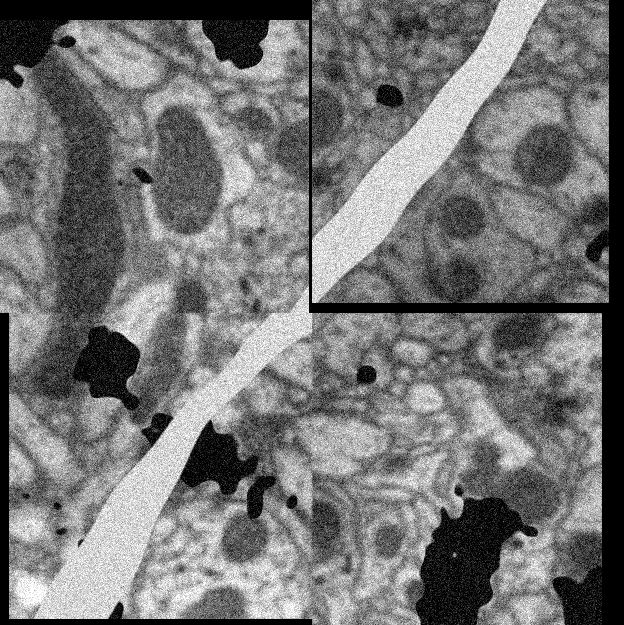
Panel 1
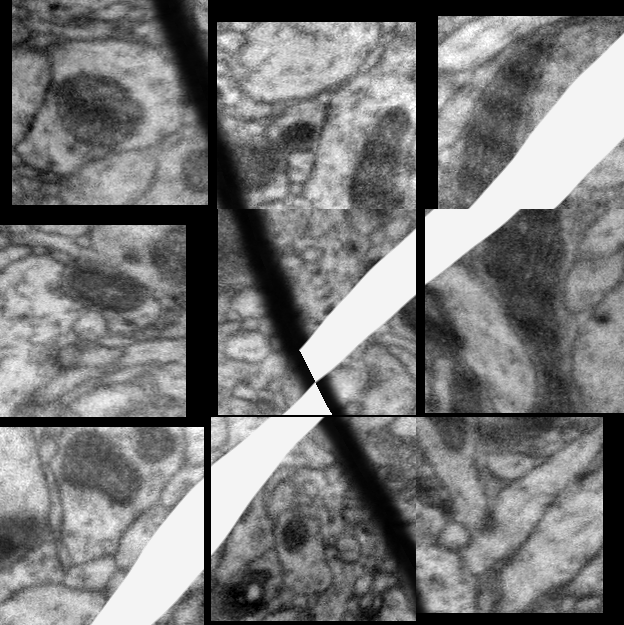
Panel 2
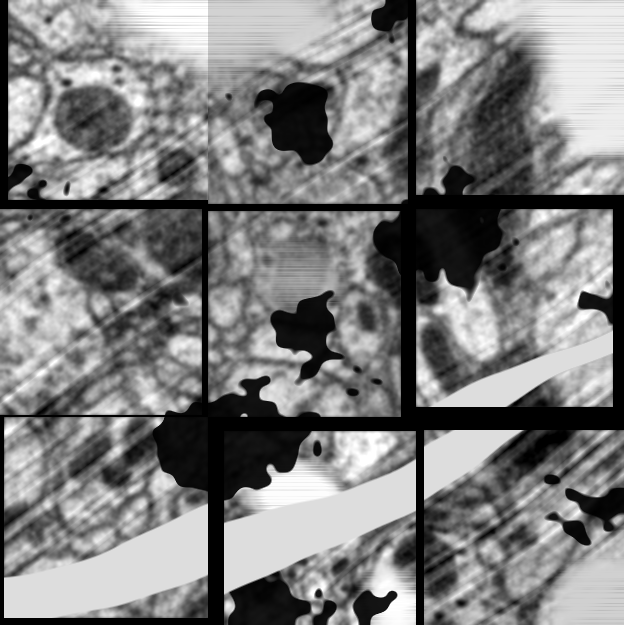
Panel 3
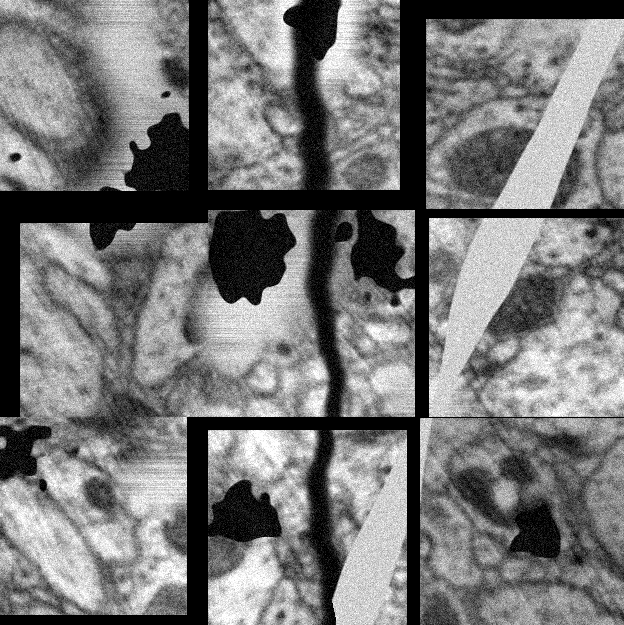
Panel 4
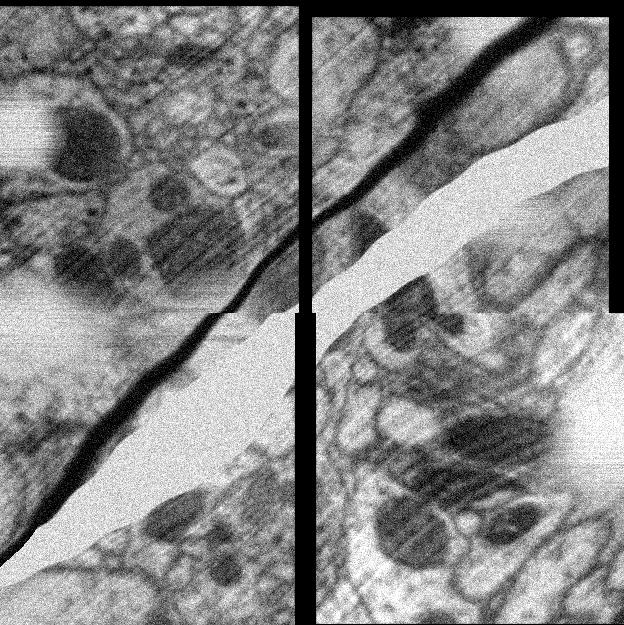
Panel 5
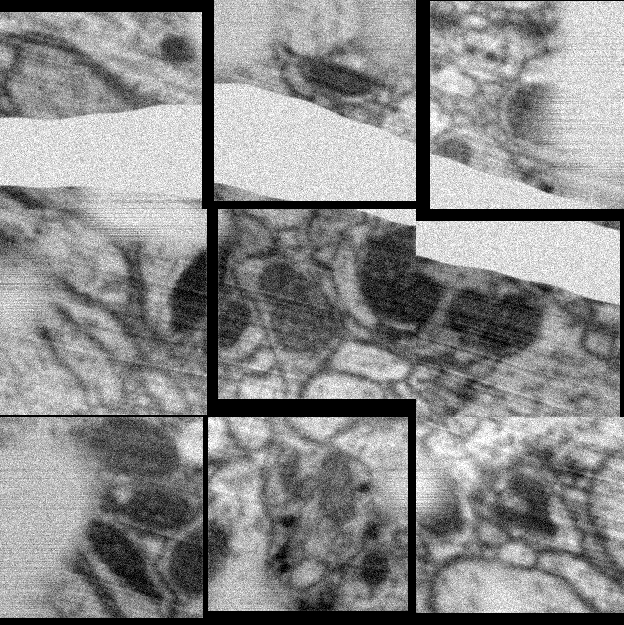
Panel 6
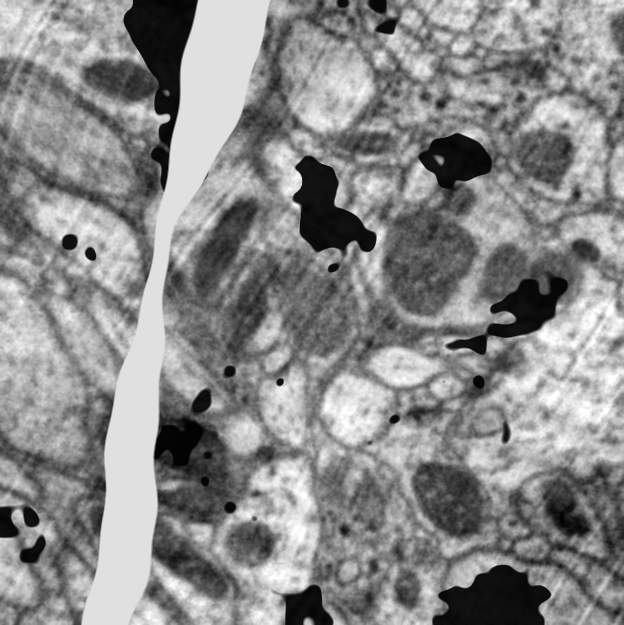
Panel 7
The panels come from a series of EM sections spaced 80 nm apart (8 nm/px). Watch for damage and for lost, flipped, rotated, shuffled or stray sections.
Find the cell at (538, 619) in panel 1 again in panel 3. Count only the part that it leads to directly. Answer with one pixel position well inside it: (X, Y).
(99, 541)

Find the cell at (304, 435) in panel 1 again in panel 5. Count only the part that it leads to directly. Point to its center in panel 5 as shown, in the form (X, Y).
(279, 424)

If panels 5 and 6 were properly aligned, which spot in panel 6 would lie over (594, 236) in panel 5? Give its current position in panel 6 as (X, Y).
(11, 237)

